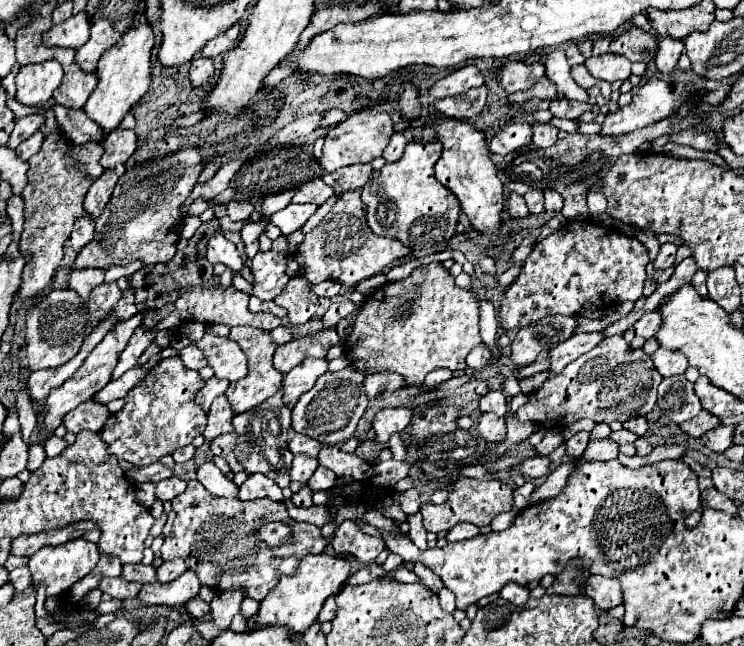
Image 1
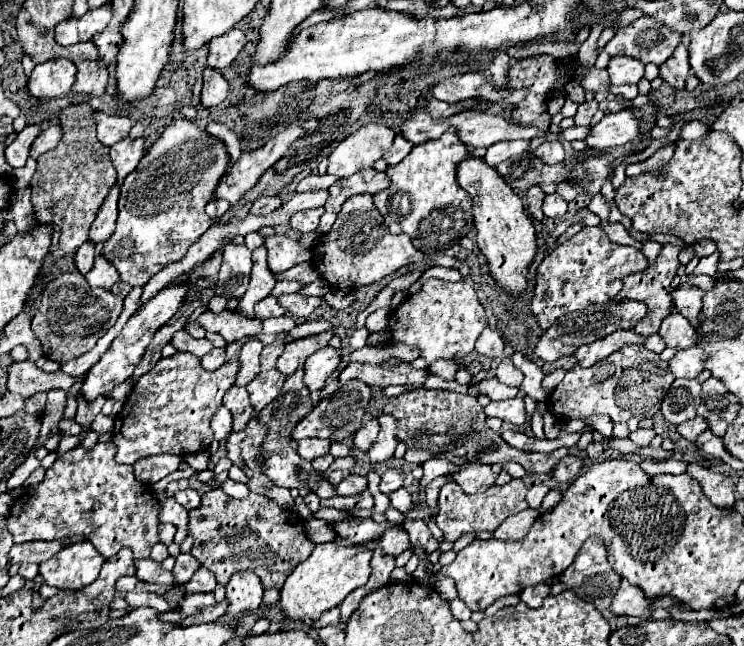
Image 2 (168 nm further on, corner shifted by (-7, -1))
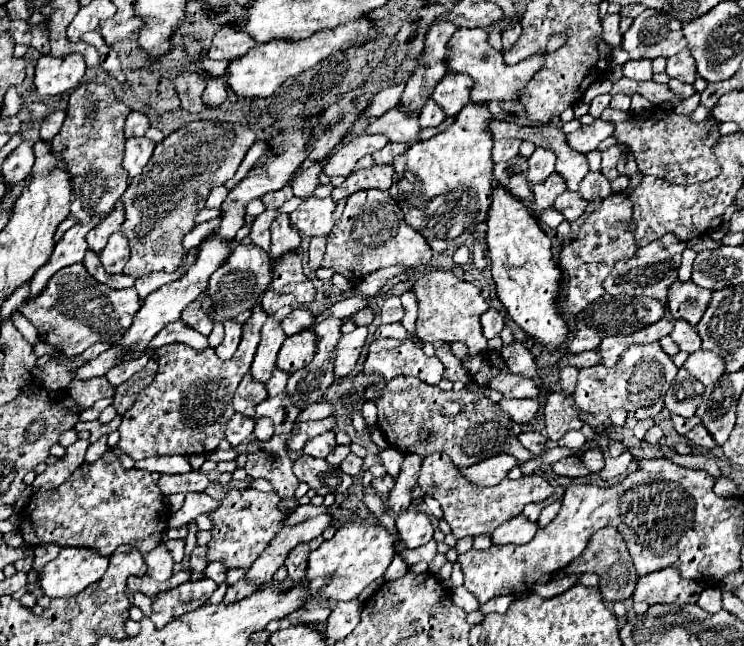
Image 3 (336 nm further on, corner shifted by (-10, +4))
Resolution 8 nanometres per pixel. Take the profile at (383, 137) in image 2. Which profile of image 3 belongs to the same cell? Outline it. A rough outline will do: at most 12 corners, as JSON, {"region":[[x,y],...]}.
{"region":[[363,135],[329,157],[323,173],[351,175],[355,163],[383,149],[383,135]]}

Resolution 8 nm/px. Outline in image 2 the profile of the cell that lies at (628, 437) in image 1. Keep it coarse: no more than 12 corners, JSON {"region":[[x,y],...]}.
{"region":[[654,430],[630,432],[636,446],[648,446],[654,436]]}

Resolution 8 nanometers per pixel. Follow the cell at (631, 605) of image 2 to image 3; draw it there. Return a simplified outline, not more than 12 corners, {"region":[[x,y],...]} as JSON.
{"region":[[667,567],[639,577],[633,601],[697,603],[705,583]]}

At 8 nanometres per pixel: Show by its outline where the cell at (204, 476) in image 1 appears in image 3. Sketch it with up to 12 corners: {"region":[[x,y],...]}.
{"region":[[185,455],[147,457],[135,469],[157,473],[189,473]]}

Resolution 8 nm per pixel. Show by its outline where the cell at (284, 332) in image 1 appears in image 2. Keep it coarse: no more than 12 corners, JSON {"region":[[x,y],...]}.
{"region":[[302,322],[288,332],[290,340],[320,334],[332,324],[324,322]]}

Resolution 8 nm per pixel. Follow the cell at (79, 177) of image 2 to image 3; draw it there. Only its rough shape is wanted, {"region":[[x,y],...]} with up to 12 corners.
{"region":[[81,83],[51,139],[71,215],[105,217],[127,183],[125,119],[105,83]]}

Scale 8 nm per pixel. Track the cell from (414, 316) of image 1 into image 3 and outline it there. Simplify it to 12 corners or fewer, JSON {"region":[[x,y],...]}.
{"region":[[429,271],[411,291],[421,341],[487,349],[481,291],[451,271]]}

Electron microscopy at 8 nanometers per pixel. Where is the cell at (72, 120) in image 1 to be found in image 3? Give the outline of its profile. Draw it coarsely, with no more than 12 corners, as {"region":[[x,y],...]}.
{"region":[[131,111],[125,125],[127,137],[145,135],[151,127],[147,115]]}

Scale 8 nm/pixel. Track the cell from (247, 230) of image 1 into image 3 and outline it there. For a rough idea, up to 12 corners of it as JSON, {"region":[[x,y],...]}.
{"region":[[257,305],[227,361],[173,343],[123,415],[119,447],[211,453],[235,415],[267,313]]}

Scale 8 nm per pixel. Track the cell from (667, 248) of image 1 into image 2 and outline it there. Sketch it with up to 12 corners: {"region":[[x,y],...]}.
{"region":[[666,244],[648,272],[624,278],[616,298],[650,304],[638,334],[670,314],[670,282],[680,248]]}

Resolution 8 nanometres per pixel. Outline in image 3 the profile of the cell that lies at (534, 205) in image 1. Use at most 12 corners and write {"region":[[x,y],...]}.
{"region":[[565,191],[553,209],[575,221],[585,213],[587,203],[579,193]]}

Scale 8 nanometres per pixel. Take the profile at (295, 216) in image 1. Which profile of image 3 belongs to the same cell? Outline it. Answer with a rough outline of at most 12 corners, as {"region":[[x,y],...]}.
{"region":[[309,197],[291,213],[307,237],[327,237],[335,225],[333,197]]}

